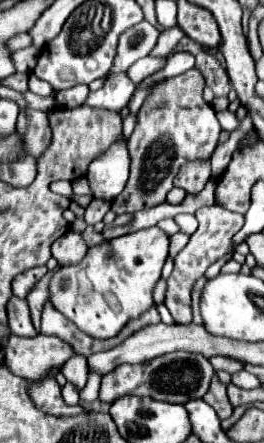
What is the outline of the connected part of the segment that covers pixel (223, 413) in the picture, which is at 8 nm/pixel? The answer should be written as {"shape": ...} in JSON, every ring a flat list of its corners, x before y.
{"shape":[[213,374,211,386,209,386,207,394,203,396,203,400,215,408,215,412,217,412,217,416,219,416,221,420,229,418,229,416,231,416,231,412,233,412,233,406,231,406,229,398,227,398,225,388,227,388,227,386,217,378,217,374]]}

